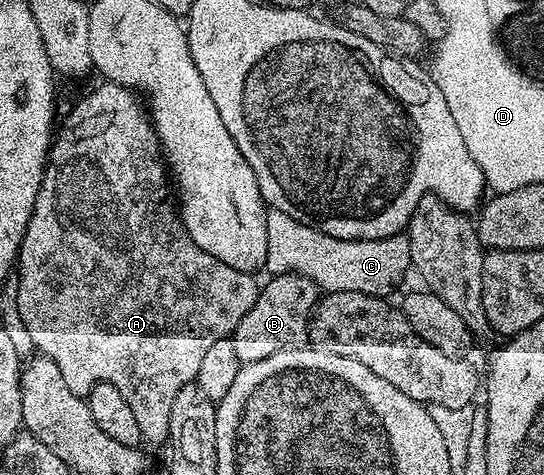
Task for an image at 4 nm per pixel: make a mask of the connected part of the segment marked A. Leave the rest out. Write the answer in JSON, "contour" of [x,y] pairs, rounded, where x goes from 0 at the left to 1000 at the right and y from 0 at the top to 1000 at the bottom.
{"contour":[[[182,175],[182,181],[178,181],[169,196],[156,198],[154,204],[132,225],[131,240],[123,246],[123,263],[125,272],[116,272],[110,280],[107,274],[105,286],[99,291],[86,345],[79,360],[79,383],[75,385],[72,408],[64,421],[64,442],[57,446],[57,459],[53,461],[50,484],[42,497],[42,509],[35,522],[35,539],[31,543],[31,581],[35,587],[35,602],[31,604],[31,646],[35,648],[35,661],[46,680],[48,693],[53,697],[53,707],[61,714],[66,737],[70,737],[77,749],[97,756],[97,764],[105,764],[105,775],[110,777],[114,794],[119,796],[119,808],[125,811],[127,823],[134,823],[134,832],[158,838],[160,829],[167,823],[167,813],[178,806],[208,806],[208,815],[215,815],[215,823],[222,823],[222,834],[228,836],[230,848],[237,848],[246,878],[252,880],[252,899],[259,899],[259,916],[263,918],[265,931],[268,931],[272,939],[276,935],[298,939],[311,916],[311,863],[318,857],[318,838],[333,825],[333,815],[340,815],[357,804],[362,781],[369,775],[373,749],[384,739],[384,731],[392,731],[392,722],[399,722],[399,714],[423,709],[425,703],[432,699],[436,680],[443,680],[443,672],[450,672],[450,655],[458,655],[458,646],[465,646],[465,638],[472,629],[480,600],[478,594],[472,596],[467,592],[471,585],[463,581],[463,577],[445,575],[428,562],[414,562],[414,554],[406,554],[406,545],[392,545],[392,537],[369,528],[369,520],[362,520],[362,512],[355,512],[347,486],[336,474],[336,461],[329,453],[324,425],[318,421],[316,400],[311,396],[311,364],[303,354],[301,341],[296,337],[292,288],[285,280],[283,263],[278,261],[278,251],[272,232],[267,227],[265,215],[257,211],[243,189],[233,187],[228,179]]]}

